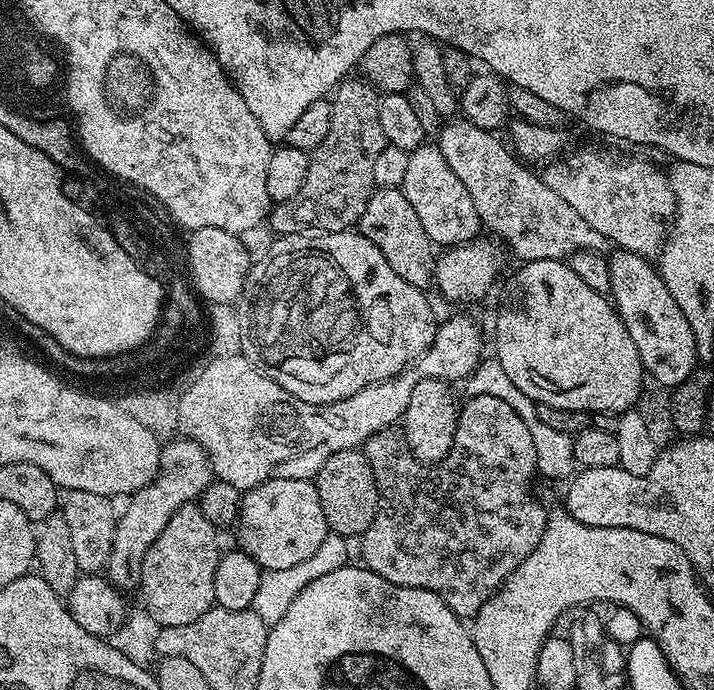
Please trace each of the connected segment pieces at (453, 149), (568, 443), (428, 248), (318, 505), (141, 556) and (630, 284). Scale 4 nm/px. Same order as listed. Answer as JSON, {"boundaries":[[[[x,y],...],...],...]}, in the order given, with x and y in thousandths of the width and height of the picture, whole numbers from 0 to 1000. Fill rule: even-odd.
{"boundaries":[[[[648,171],[629,172],[613,193],[619,229],[625,229],[625,241],[630,241],[647,270],[653,270],[674,326],[682,335],[685,330],[690,343],[707,348],[728,380],[794,378],[805,365],[845,367],[853,358],[850,345],[824,326],[782,275],[770,275],[762,259],[752,251],[749,255],[739,245],[744,242],[730,236],[718,216],[697,199],[695,191],[675,188]]],[[[693,516],[676,517],[672,526],[665,532],[660,543],[650,554],[653,559],[651,572],[668,574],[669,571],[686,571],[689,575],[702,577],[703,583],[710,583],[720,590],[721,599],[741,619],[742,632],[748,639],[751,675],[759,690],[768,693],[794,694],[803,688],[808,680],[807,665],[804,664],[804,649],[801,633],[789,629],[784,623],[772,622],[770,617],[762,616],[759,606],[752,600],[751,583],[732,571],[720,554],[709,543],[709,536],[703,533],[703,528],[697,525]]],[[[527,272],[522,277],[521,286],[513,293],[513,304],[507,304],[501,333],[518,351],[524,351],[529,362],[535,362],[535,374],[546,380],[557,403],[569,403],[574,414],[590,420],[598,419],[598,412],[606,410],[612,367],[591,320],[580,306],[580,299],[574,299],[569,281],[559,272]]],[[[374,696],[338,717],[336,752],[328,765],[336,781],[333,794],[350,803],[366,825],[402,826],[434,809],[461,770],[457,745],[451,745],[451,726],[437,696]]],[[[262,635],[241,638],[224,651],[224,680],[221,687],[199,710],[178,720],[179,730],[167,743],[160,768],[160,791],[154,791],[154,809],[148,833],[157,848],[175,861],[189,859],[199,838],[199,814],[204,809],[204,797],[232,768],[232,757],[258,730],[270,729],[289,704],[300,694],[297,671],[289,652],[277,641]]],[[[873,362],[859,367],[852,371],[857,416],[854,433],[863,442],[863,452],[871,461],[877,478],[882,478],[888,501],[894,501],[903,541],[912,549],[915,545],[931,565],[944,564],[961,554],[961,548],[966,548],[966,542],[978,530],[966,467],[961,467],[961,455],[950,449],[944,426],[933,420],[933,409],[909,372]]]]}

